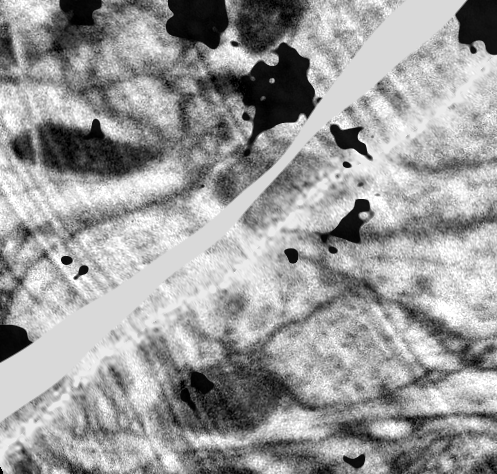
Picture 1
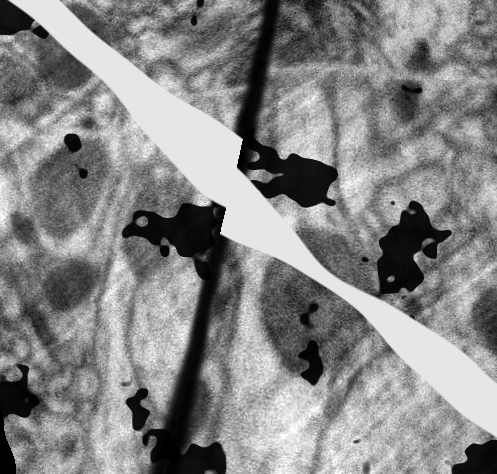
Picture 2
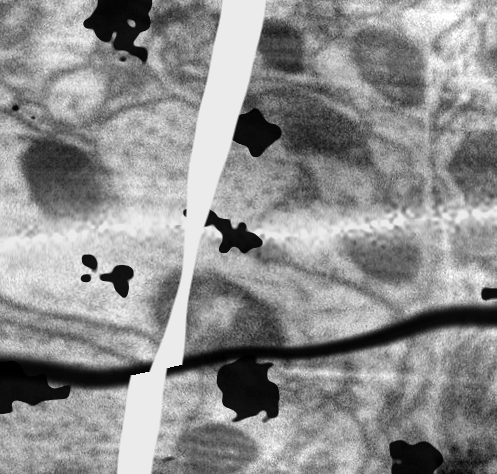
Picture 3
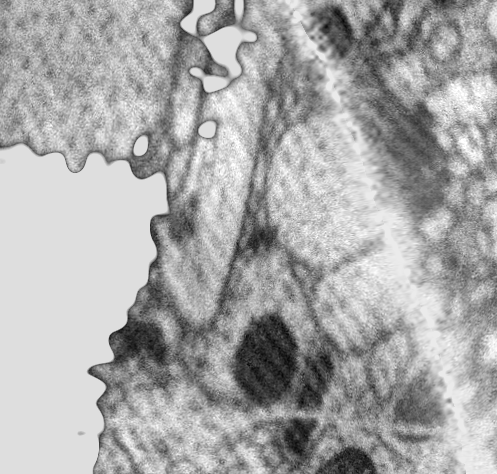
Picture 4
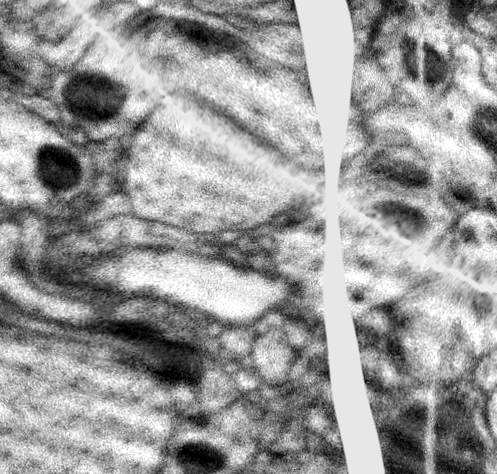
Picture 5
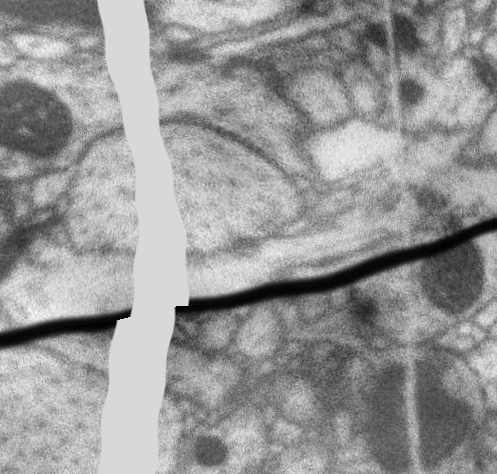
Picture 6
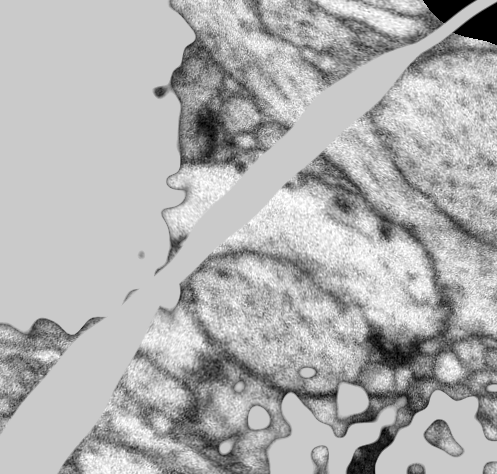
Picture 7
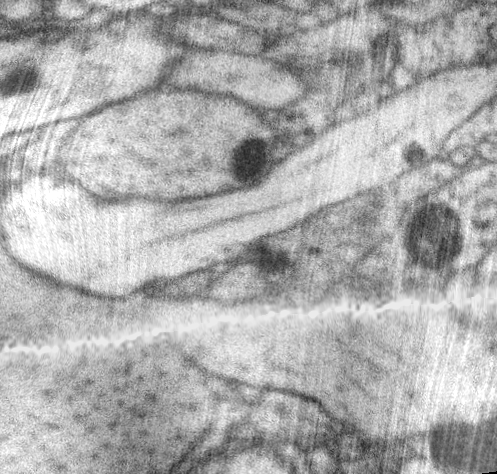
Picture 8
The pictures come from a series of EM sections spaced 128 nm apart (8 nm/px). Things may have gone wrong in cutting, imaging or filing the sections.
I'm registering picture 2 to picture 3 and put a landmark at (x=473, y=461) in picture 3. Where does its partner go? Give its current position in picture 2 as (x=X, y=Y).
(x=481, y=39)

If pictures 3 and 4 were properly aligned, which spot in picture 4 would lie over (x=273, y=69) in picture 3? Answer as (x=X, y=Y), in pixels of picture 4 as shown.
(x=443, y=235)

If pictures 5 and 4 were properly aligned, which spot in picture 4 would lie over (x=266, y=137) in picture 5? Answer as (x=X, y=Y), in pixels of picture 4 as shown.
(x=352, y=256)

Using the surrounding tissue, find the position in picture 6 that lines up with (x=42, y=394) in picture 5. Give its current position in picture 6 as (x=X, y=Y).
(x=5, y=391)

